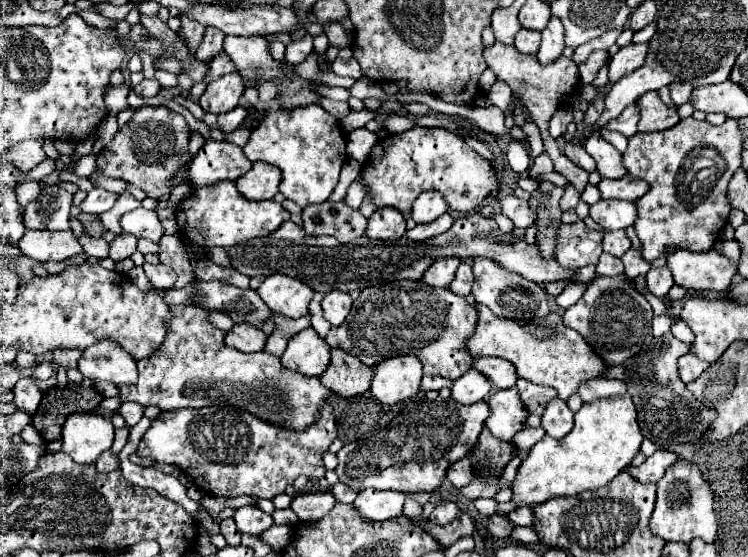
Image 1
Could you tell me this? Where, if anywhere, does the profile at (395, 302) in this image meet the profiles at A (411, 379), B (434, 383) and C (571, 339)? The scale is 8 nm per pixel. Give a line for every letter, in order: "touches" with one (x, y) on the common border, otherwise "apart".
A: touches (403, 355)
B: touches (439, 375)
C: touches (473, 331)

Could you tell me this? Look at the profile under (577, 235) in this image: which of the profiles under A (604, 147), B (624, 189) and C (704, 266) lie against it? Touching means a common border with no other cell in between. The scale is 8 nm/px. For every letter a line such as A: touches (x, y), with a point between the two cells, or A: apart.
A: apart
B: apart
C: apart

